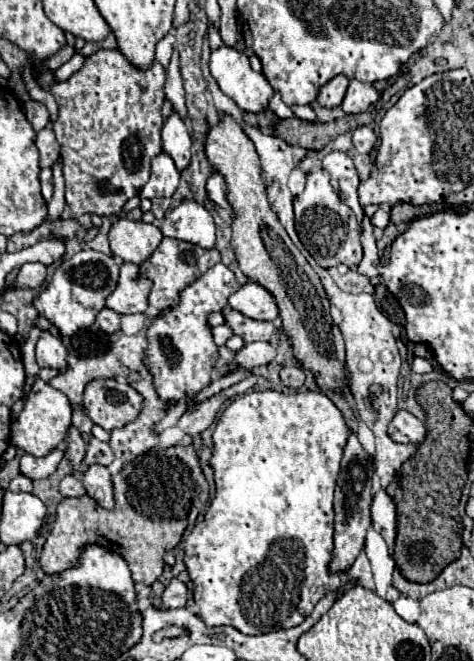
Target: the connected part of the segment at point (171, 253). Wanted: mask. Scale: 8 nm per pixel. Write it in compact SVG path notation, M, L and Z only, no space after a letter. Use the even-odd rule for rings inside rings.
M163 237L159 247L155 249L155 253L141 265L141 273L147 275L155 283L155 287L149 295L149 305L153 305L157 309L169 309L169 307L177 305L181 291L185 287L189 287L193 281L197 281L207 269L211 269L219 261L221 261L221 257L219 257L217 249L205 251L205 249L201 249L193 243L187 243L187 241Z

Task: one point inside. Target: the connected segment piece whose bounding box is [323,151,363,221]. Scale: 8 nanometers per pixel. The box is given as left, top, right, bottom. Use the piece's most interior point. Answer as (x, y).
(344, 179)

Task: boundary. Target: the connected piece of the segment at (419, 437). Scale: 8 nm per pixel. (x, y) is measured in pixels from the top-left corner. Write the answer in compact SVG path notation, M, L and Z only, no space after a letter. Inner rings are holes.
M397 411L389 425L389 435L391 439L397 439L397 443L421 443L425 437L425 425L409 411Z

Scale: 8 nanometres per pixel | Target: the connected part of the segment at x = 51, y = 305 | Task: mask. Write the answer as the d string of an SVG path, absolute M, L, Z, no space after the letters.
M93 249L79 251L61 263L53 275L51 285L39 295L39 299L33 301L33 305L61 331L61 335L73 335L79 329L91 327L95 323L97 313L105 307L107 295L117 287L117 279L119 265L111 255L103 255Z

